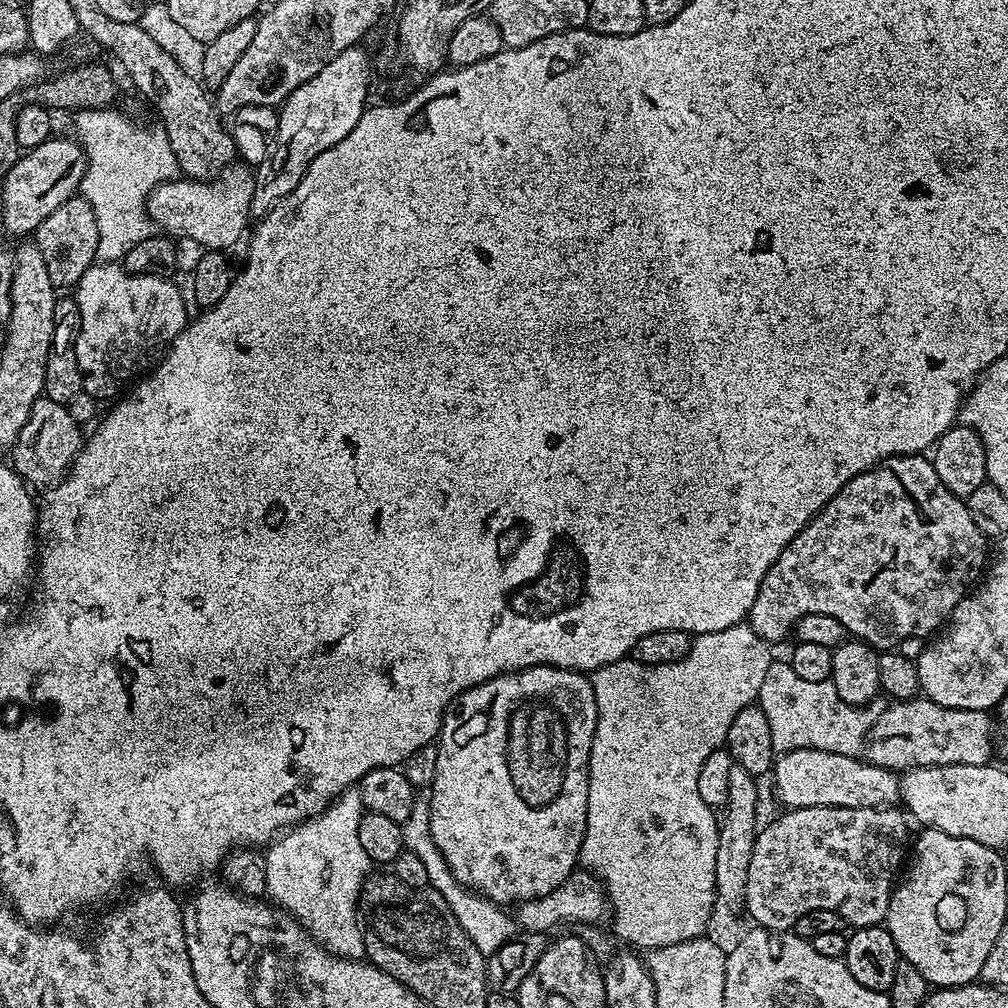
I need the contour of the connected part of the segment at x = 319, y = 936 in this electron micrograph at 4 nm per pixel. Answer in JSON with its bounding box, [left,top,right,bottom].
[263,809,364,960]

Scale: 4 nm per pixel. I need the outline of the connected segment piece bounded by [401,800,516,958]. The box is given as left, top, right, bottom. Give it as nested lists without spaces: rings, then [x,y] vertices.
[[[418,800],[411,811],[411,816],[401,825],[403,842],[407,851],[417,855],[425,863],[428,885],[444,902],[462,930],[469,935],[471,942],[486,958],[496,953],[508,940],[516,934],[515,919],[503,907],[493,903],[484,896],[477,896],[471,889],[454,879],[448,863],[442,858],[441,852],[434,846],[433,835],[430,834],[429,806],[427,801]]]

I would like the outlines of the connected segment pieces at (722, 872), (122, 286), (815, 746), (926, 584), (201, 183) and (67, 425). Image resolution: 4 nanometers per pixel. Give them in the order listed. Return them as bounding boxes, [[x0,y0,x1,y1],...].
[[715,763,757,909],[74,262,190,402],[758,662,874,757],[747,455,990,650],[148,162,255,250],[10,398,82,490]]

